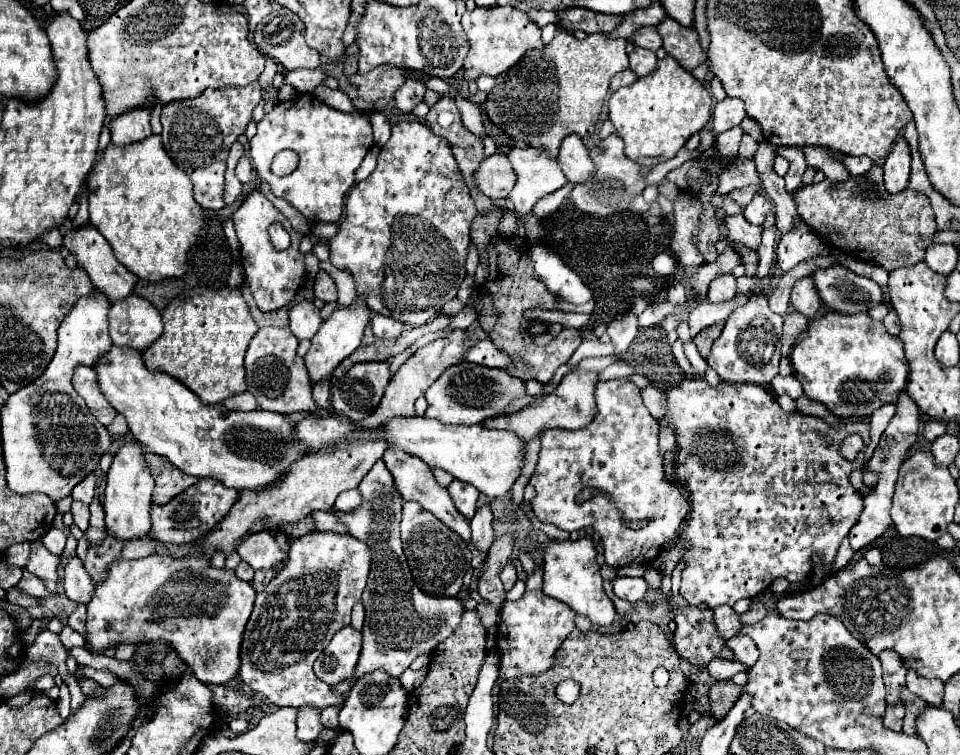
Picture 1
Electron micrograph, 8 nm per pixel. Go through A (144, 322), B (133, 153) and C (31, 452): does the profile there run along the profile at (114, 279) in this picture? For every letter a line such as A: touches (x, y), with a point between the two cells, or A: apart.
A: touches (123, 298)
B: touches (113, 252)
C: touches (104, 295)

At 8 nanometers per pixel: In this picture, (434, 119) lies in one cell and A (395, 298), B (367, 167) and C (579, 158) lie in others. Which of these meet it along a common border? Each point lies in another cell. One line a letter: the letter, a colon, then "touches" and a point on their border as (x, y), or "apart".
A: touches (456, 162)
B: apart
C: apart

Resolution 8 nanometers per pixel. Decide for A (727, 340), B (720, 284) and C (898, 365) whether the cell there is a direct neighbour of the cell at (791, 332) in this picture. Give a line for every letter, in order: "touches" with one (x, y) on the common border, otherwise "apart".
A: touches (781, 336)
B: apart
C: touches (799, 337)

